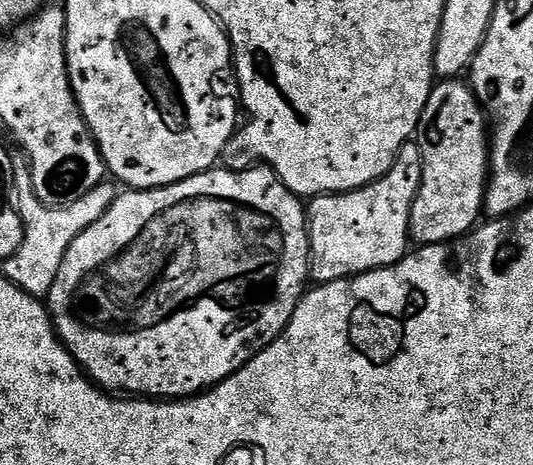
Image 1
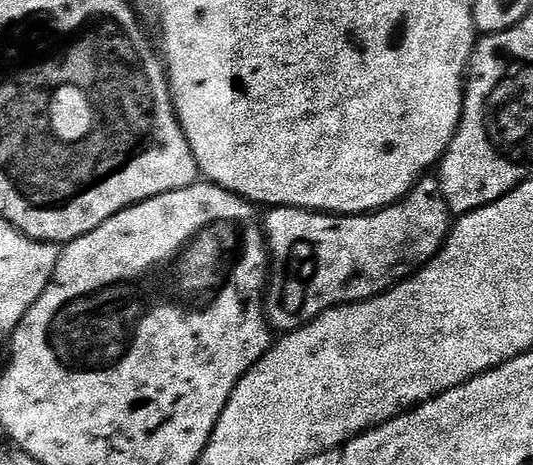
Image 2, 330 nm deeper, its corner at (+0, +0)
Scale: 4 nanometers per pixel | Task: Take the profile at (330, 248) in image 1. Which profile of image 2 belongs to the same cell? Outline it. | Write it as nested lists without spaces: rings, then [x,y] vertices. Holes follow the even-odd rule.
[[[432,174],[421,176],[416,181],[416,185],[408,191],[408,195],[403,196],[397,204],[392,204],[389,208],[381,208],[374,212],[366,212],[359,216],[341,216],[339,214],[314,212],[307,208],[282,208],[279,206],[273,207],[269,212],[272,213],[268,217],[265,215],[262,220],[264,239],[268,246],[268,259],[270,261],[270,267],[266,273],[266,287],[262,293],[262,307],[269,325],[280,334],[296,331],[302,325],[310,323],[313,318],[319,316],[327,308],[336,308],[340,304],[357,304],[359,300],[368,300],[372,296],[378,296],[381,292],[388,291],[393,284],[398,284],[401,280],[407,280],[413,272],[423,268],[444,247],[450,231],[448,203],[444,200],[439,179]]]

